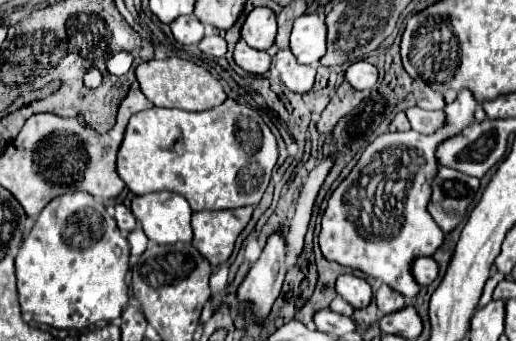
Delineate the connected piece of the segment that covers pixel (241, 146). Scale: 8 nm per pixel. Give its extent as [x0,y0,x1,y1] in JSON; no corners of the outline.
[116,99,278,211]

